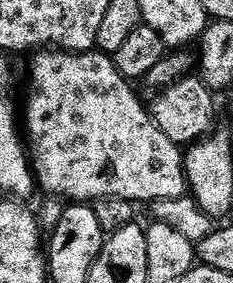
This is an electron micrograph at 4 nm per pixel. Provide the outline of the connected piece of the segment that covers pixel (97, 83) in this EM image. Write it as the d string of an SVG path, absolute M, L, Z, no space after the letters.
M52 47L32 54L29 61L29 94L25 97L25 109L23 105L23 133L27 138L27 152L31 158L33 175L38 186L41 185L57 199L64 199L69 203L92 203L104 197L118 197L134 203L152 203L159 199L179 199L186 196L187 184L185 175L185 159L180 144L167 139L163 131L153 121L153 114L143 102L137 98L134 86L117 69L116 60L110 54L100 51L87 53L66 53L64 49Z

